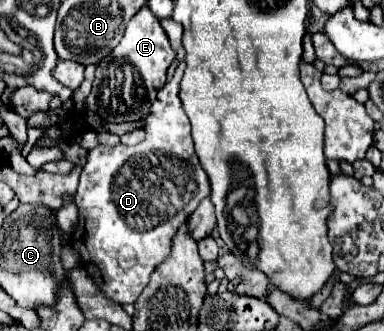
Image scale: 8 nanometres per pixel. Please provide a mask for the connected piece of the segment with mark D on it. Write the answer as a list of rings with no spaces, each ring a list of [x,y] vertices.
[[[184,62],[178,64],[174,76],[158,90],[158,96],[156,96],[154,104],[150,106],[150,110],[148,110],[148,114],[144,118],[144,122],[146,122],[146,138],[144,138],[144,142],[140,142],[136,146],[118,144],[114,148],[110,148],[110,146],[96,146],[94,150],[88,152],[88,162],[82,168],[80,184],[78,184],[76,196],[74,196],[74,202],[78,206],[78,224],[76,224],[76,230],[72,234],[72,248],[80,254],[82,266],[86,268],[86,272],[90,274],[90,278],[94,280],[94,284],[98,284],[98,288],[104,292],[104,296],[110,298],[116,304],[122,304],[122,306],[124,304],[132,304],[132,302],[138,300],[138,296],[142,294],[144,286],[148,284],[150,274],[154,272],[154,268],[170,254],[170,240],[172,240],[174,232],[178,230],[178,224],[182,224],[182,220],[186,220],[188,214],[192,214],[196,210],[196,206],[202,202],[202,198],[206,198],[210,194],[210,180],[208,180],[208,174],[204,172],[204,168],[200,166],[198,156],[194,154],[194,144],[192,144],[192,136],[190,136],[190,122],[186,120],[184,110],[182,110],[182,102],[178,98],[178,84],[182,80],[182,74],[184,74]]]

